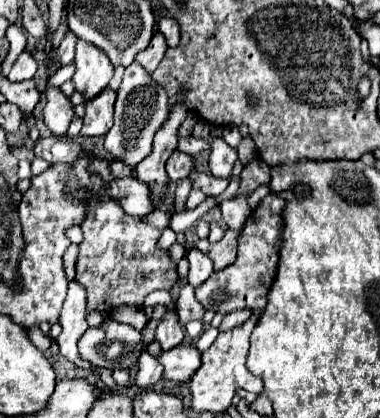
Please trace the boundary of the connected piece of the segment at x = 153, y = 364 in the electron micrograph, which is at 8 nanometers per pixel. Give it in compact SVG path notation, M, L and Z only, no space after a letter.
M144 350L140 354L138 364L140 364L140 372L136 376L136 386L138 388L152 388L162 378L162 366L160 366L160 362L148 350Z

